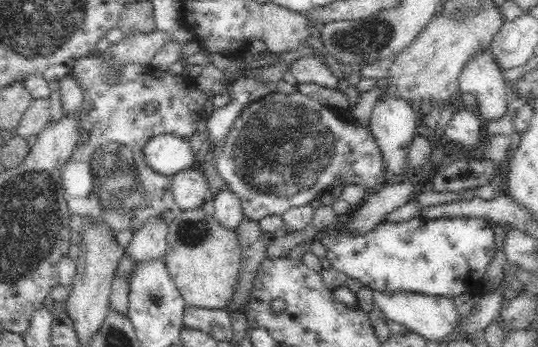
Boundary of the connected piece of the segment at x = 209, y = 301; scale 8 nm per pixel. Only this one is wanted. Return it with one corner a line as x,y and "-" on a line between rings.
201,209
188,210
182,211
169,224
166,241
162,259
185,305
209,310
225,309
234,295
240,274
242,253
236,230
225,228

